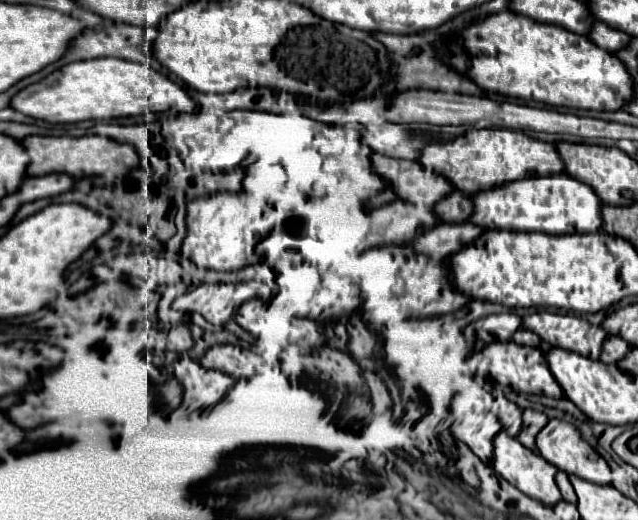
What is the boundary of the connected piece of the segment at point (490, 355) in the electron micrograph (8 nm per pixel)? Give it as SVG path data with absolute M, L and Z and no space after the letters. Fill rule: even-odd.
M511 341L509 343L497 343L497 353L491 351L489 347L485 347L487 355L485 361L481 363L483 371L491 371L489 377L493 377L497 381L497 357L503 355L503 361L517 361L515 373L503 371L503 385L509 385L519 392L526 394L545 395L545 397L553 397L553 399L561 399L563 391L561 387L557 387L557 383L553 383L553 375L548 366L543 366L543 351L539 347L528 347L525 345L517 345ZM511 347L513 347L513 355L511 355Z

